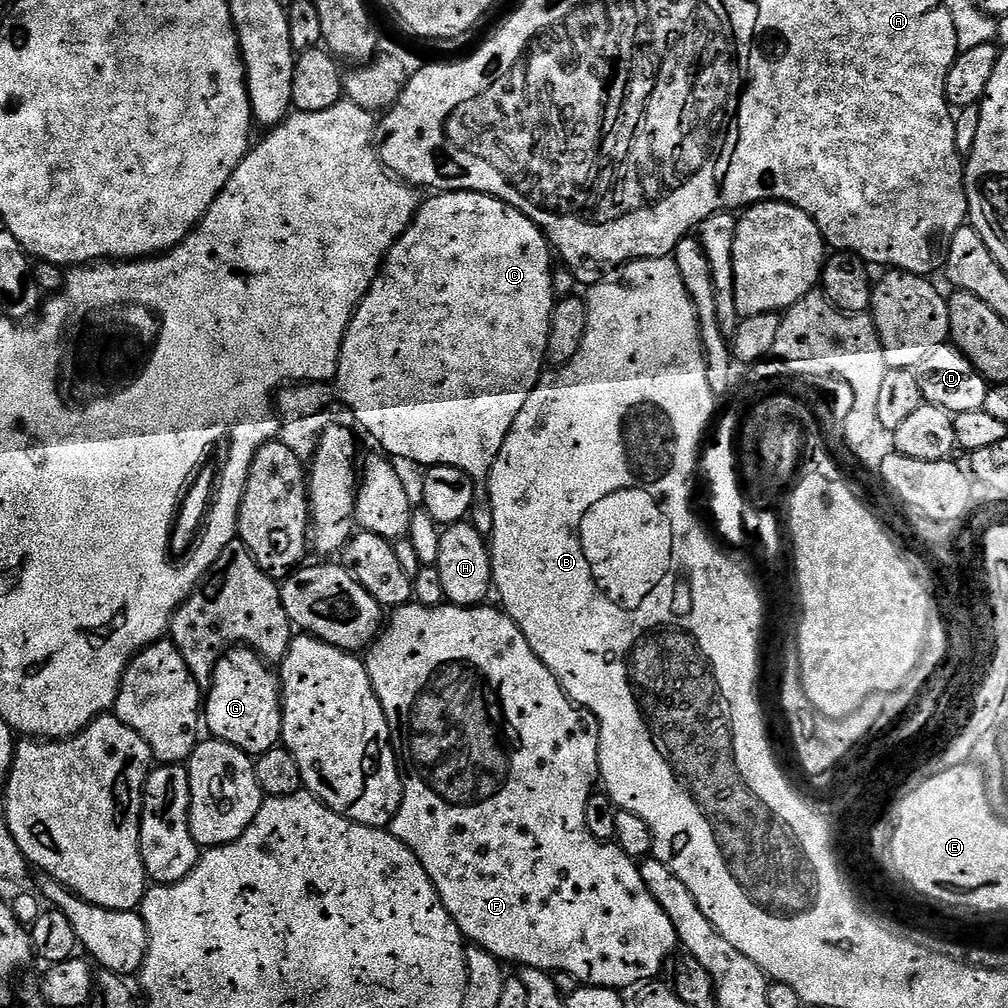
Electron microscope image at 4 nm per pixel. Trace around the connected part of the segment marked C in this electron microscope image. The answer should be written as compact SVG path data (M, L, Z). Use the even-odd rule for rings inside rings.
M441 192L429 196L432 197L425 199L417 208L416 217L409 228L385 254L380 273L374 278L370 290L352 316L336 367L335 395L339 403L352 413L353 421L357 425L360 423L385 448L383 451L389 457L397 461L413 460L428 468L454 466L465 472L473 482L484 482L502 450L502 442L506 442L506 434L510 434L510 426L514 426L514 418L518 418L522 406L526 406L526 398L530 398L546 368L554 307L554 252L550 247L549 237L545 236L534 221L496 196L488 196L484 192Z

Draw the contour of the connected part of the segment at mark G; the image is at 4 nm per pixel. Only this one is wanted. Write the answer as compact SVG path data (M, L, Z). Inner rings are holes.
M241 646L225 652L212 672L212 683L207 685L202 720L215 739L230 742L253 758L277 747L284 730L282 684L277 673L250 648Z

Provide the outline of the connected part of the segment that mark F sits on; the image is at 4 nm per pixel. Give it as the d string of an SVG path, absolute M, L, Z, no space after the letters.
M409 602L391 613L392 621L389 624L387 621L386 627L367 649L368 673L382 702L386 722L392 731L392 743L402 765L404 797L398 814L392 819L390 831L416 855L418 862L422 862L465 941L486 949L501 962L515 966L574 974L581 984L617 990L635 989L641 982L651 982L661 975L664 963L673 959L672 951L678 948L678 941L674 922L666 918L666 910L662 910L650 890L646 890L637 861L627 856L619 844L594 838L590 826L586 826L586 802L593 795L595 788L592 787L595 784L597 787L600 774L600 723L594 713L581 711L573 704L556 681L556 675L538 654L534 654L534 650L530 650L530 642L526 642L518 625L499 607L488 607L445 602L431 608Z

